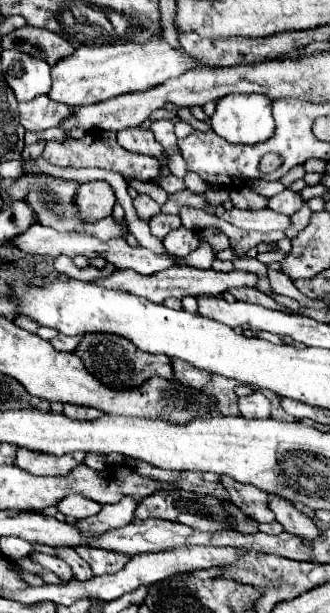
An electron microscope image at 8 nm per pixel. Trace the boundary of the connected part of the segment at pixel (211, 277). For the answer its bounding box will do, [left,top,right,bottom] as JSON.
[96,266,258,302]

